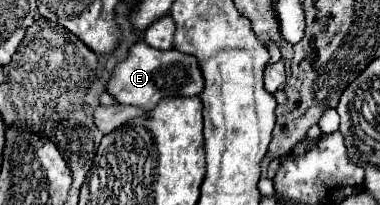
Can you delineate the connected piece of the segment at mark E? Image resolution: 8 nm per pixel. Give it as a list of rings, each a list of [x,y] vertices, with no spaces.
[[[137,41],[129,55],[117,63],[113,75],[107,81],[107,93],[121,105],[133,105],[143,111],[151,111],[163,97],[193,97],[201,95],[203,75],[193,55],[179,53],[175,49],[157,51],[143,41]]]

